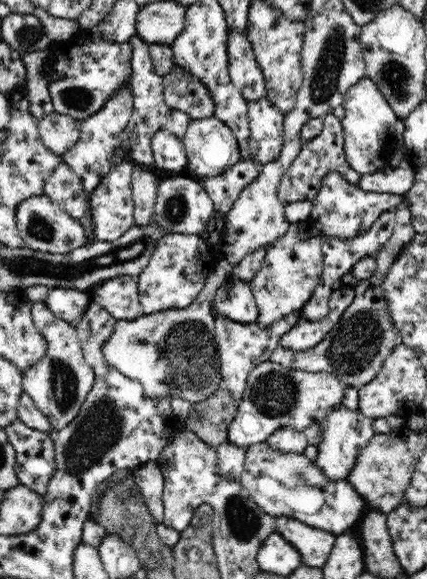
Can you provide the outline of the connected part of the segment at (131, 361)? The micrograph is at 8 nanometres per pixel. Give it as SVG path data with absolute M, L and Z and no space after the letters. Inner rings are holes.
M219 258L209 273L204 289L188 308L144 315L136 320L119 320L102 348L102 353L109 361L109 365L123 376L139 381L143 385L143 393L147 398L177 397L188 400L192 405L209 398L220 388L219 384L222 381L220 354L215 340L215 322L212 318L212 303L228 283L233 267L227 263L227 259Z

